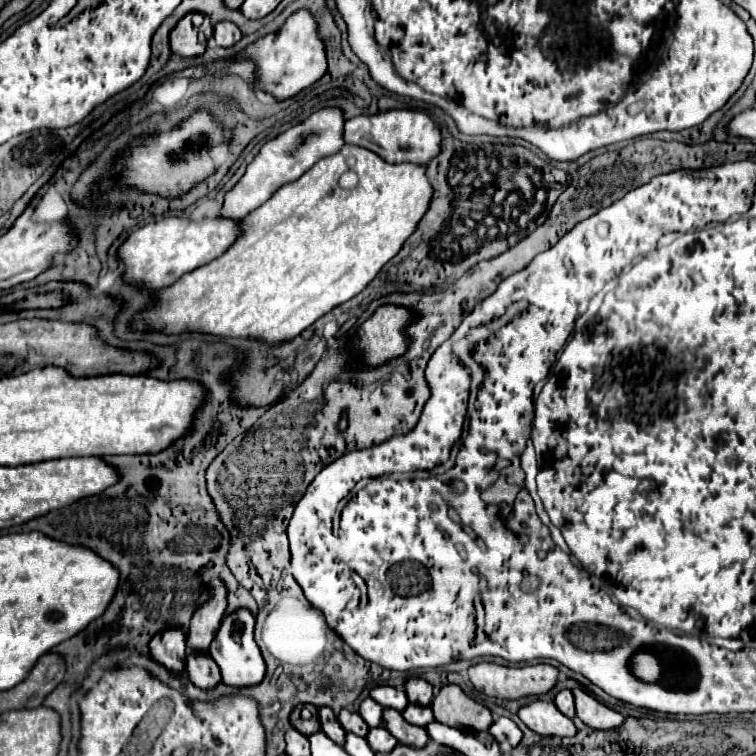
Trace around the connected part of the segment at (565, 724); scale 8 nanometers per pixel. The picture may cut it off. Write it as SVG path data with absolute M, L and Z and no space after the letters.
M533 699L525 703L517 711L519 719L539 735L557 735L557 737L573 737L577 733L573 721L569 721L553 701Z

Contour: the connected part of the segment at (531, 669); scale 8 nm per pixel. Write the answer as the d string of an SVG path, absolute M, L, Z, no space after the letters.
M477 663L469 667L473 687L489 697L519 699L547 693L557 683L557 669L547 663L525 667L503 667L495 663Z

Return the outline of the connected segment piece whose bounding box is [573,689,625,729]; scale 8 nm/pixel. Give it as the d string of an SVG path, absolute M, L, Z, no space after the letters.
M573 689L575 695L575 707L577 707L577 717L593 727L593 729L611 729L611 727L619 727L623 723L623 715L609 709L607 705L599 703L597 699L593 699L591 695L587 695L581 689Z

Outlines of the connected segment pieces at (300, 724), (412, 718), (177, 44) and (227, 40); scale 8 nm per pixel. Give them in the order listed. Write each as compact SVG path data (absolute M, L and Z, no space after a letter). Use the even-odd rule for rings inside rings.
M297 705L293 711L291 711L291 725L299 731L299 733L303 733L303 735L313 735L313 733L317 733L317 731L321 731L321 727L319 727L319 719L317 719L317 707L313 707L313 705ZM301 709L309 709L311 713L313 713L313 717L311 719L301 719Z
M407 705L403 711L403 717L407 723L419 725L419 727L425 727L427 723L431 723L435 719L431 707L421 707L421 705Z
M189 13L177 23L177 27L173 27L173 31L169 35L169 43L171 43L171 51L175 55L193 57L193 55L201 55L205 51L205 43L199 43L199 39L197 39L201 21L203 21L203 15Z
M219 21L213 25L213 39L221 47L231 47L241 39L241 29L231 21Z

